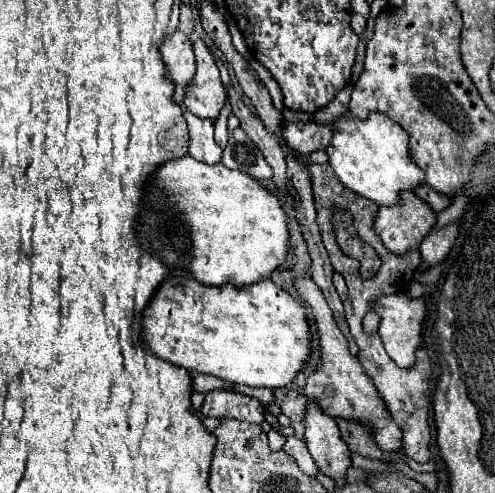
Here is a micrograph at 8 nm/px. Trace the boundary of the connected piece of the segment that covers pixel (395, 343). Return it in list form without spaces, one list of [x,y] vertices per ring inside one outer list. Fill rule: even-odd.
[[[394,293],[394,295],[382,295],[376,303],[376,313],[382,315],[380,321],[380,337],[386,347],[386,353],[394,359],[394,363],[402,369],[410,369],[416,363],[416,349],[422,341],[422,323],[426,319],[426,303],[424,299],[412,299],[406,293]]]

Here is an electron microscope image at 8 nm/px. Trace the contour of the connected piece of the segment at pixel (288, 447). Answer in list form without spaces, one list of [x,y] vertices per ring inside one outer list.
[[[288,437],[286,439],[286,445],[284,445],[284,451],[296,459],[298,467],[306,475],[310,475],[310,477],[316,477],[318,475],[318,467],[316,467],[316,463],[314,463],[314,459],[312,459],[312,455],[310,455],[310,451],[308,451],[308,447],[306,447],[306,443],[302,439]]]

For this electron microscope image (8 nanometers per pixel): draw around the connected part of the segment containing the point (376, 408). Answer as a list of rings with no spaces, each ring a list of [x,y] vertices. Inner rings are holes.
[[[304,275],[296,279],[296,289],[298,295],[302,297],[302,301],[310,303],[314,309],[314,321],[318,325],[318,333],[320,333],[320,345],[322,345],[322,365],[318,371],[314,371],[308,377],[308,385],[304,389],[306,397],[314,403],[318,403],[318,407],[328,413],[330,417],[342,417],[346,421],[356,421],[366,425],[370,431],[374,431],[374,441],[382,451],[398,451],[402,449],[402,429],[400,425],[390,417],[390,411],[386,407],[386,403],[382,401],[382,397],[378,395],[372,379],[366,375],[364,367],[360,365],[358,357],[352,355],[348,351],[348,341],[342,335],[342,331],[338,329],[336,321],[332,319],[330,307],[326,305],[326,299],[322,297],[322,291],[318,289],[318,285],[314,285],[314,281]],[[332,383],[336,387],[336,393],[332,397],[324,395],[324,387]]]

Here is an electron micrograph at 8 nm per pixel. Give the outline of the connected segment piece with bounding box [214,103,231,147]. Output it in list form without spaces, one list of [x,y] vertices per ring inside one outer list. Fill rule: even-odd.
[[[226,103],[224,105],[224,109],[222,109],[222,113],[218,115],[218,119],[216,119],[216,131],[214,131],[214,139],[216,139],[216,143],[220,145],[220,147],[224,147],[226,145],[226,141],[228,141],[228,129],[226,129],[226,119],[228,119],[228,115],[231,115],[231,106]]]

